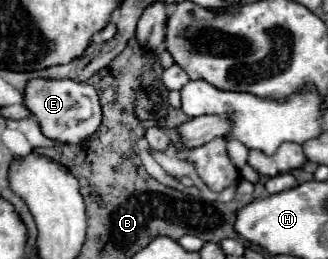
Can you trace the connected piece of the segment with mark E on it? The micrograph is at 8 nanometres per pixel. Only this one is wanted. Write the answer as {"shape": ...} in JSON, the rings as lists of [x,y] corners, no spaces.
{"shape":[[[32,79],[26,85],[24,99],[26,107],[38,119],[42,133],[52,141],[62,141],[70,145],[80,143],[82,139],[90,137],[102,121],[98,93],[88,83],[76,83],[72,79]]]}

